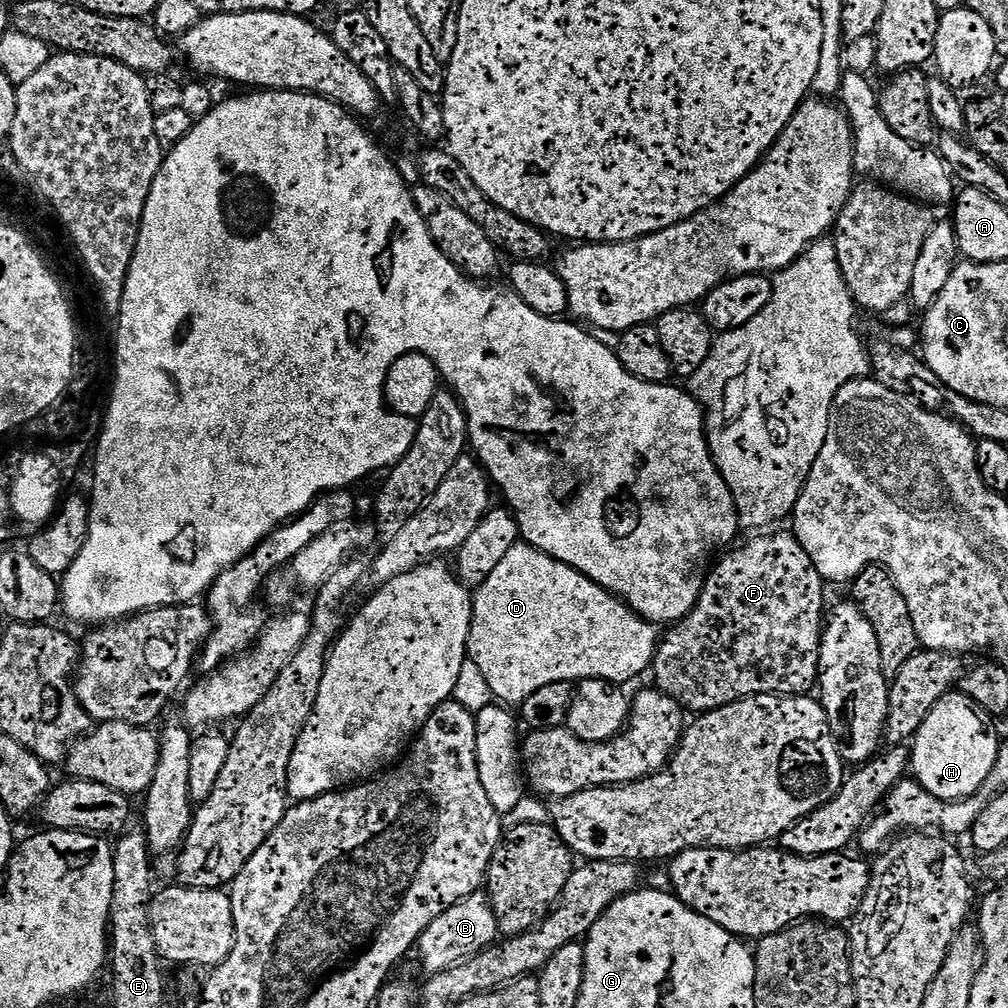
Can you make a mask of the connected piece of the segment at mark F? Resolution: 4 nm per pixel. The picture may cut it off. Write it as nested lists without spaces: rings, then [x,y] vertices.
[[[791,531],[776,532],[773,536],[766,535],[770,534],[749,535],[747,537],[749,540],[745,544],[737,543],[735,547],[728,550],[733,550],[733,552],[725,551],[723,553],[725,556],[720,561],[717,559],[711,565],[710,571],[705,575],[704,589],[700,591],[700,597],[696,604],[693,605],[691,614],[671,625],[665,631],[668,633],[665,636],[663,633],[659,637],[656,656],[652,660],[650,676],[656,679],[654,684],[659,691],[677,700],[681,708],[689,713],[703,714],[712,712],[715,708],[732,704],[736,700],[745,700],[748,696],[807,696],[817,687],[820,675],[820,638],[824,634],[824,625],[826,623],[826,604],[824,608],[826,582],[818,574],[814,562],[810,562],[810,554],[806,554],[806,550],[802,550],[798,538]]]

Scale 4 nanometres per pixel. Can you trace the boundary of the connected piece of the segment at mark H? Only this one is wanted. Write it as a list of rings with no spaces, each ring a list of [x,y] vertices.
[[[953,690],[939,700],[926,714],[926,722],[916,731],[910,744],[910,772],[916,783],[921,784],[934,798],[939,800],[965,800],[978,791],[982,782],[990,778],[994,762],[998,762],[1001,733],[996,733],[997,721],[994,716],[983,709],[973,698],[962,691]]]

